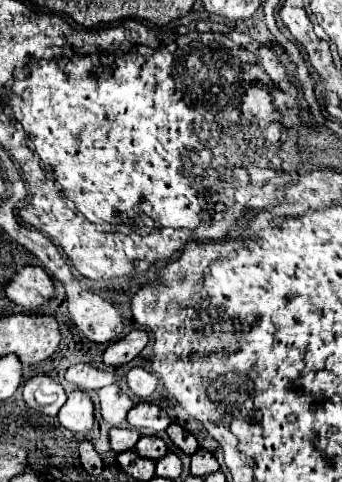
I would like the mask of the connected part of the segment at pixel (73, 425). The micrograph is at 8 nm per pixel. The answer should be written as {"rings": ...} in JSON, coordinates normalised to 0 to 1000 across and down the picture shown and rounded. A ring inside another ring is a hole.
{"rings":[[[222,807],[170,853],[175,878],[205,894],[251,894],[275,882],[275,836],[257,815]]]}

